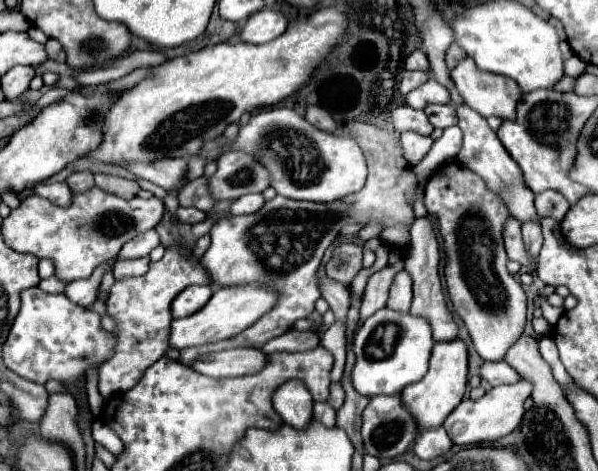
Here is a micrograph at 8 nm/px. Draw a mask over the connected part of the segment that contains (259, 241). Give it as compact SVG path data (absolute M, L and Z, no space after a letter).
M355 121L351 125L351 131L353 131L353 139L363 149L369 167L369 177L361 191L331 203L293 201L277 195L255 213L241 215L241 217L229 213L217 219L217 223L211 227L209 231L211 247L201 257L201 263L209 273L213 287L259 281L265 285L273 285L275 291L279 293L279 301L277 307L265 313L255 325L245 329L239 337L231 337L211 345L185 347L181 351L181 361L185 365L203 353L213 353L213 351L233 349L233 347L259 347L265 341L289 331L293 321L309 317L315 309L315 301L321 297L317 267L323 259L325 249L337 239L343 225L379 223L381 227L387 229L397 223L407 223L407 225L413 223L415 215L411 203L407 201L407 191L413 191L419 181L417 175L413 173L413 165L405 159L405 151L399 145L399 141L387 129L379 129L375 125L361 123L361 121Z

